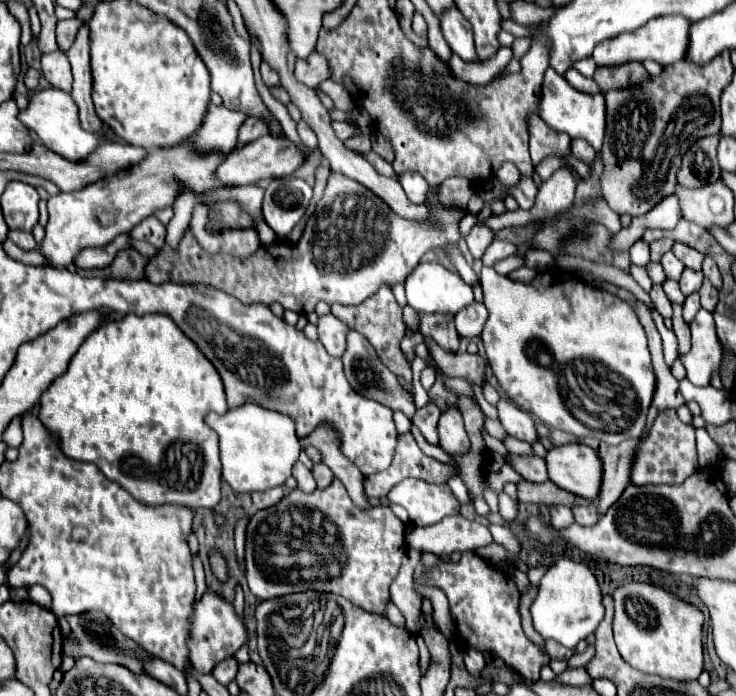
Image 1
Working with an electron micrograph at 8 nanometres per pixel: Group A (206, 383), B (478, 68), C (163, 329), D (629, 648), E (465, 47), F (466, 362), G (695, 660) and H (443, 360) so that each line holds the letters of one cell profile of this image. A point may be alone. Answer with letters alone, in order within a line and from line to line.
A C
B
D G
E
F H

